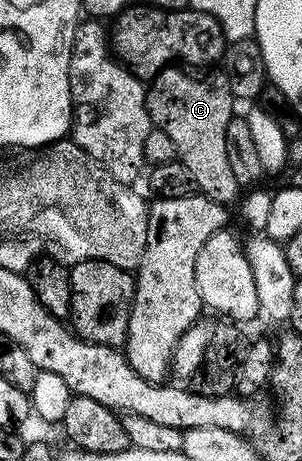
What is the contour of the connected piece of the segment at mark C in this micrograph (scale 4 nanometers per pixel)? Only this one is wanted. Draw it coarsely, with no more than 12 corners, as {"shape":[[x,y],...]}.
{"shape":[[167,67],[147,84],[153,127],[195,190],[232,205],[228,76]]}

